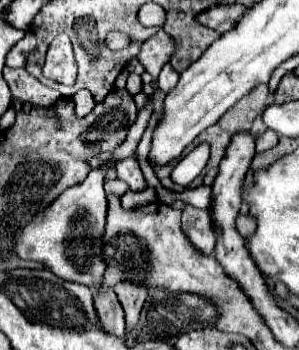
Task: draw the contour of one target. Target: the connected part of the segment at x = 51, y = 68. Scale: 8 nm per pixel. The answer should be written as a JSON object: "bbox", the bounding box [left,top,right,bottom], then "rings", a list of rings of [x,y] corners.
{"bbox":[44,34,76,82],"rings":[[[58,34],[48,48],[44,76],[54,82],[76,82],[76,60],[66,34]]]}

